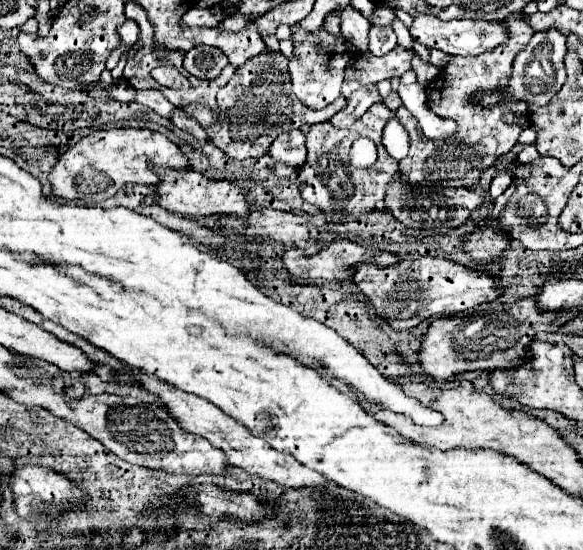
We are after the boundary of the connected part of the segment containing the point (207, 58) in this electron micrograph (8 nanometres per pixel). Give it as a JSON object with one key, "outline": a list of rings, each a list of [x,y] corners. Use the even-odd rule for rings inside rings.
{"outline":[[[193,48],[185,54],[183,68],[201,80],[211,80],[221,74],[221,70],[227,66],[227,58],[221,50],[217,48]]]}

